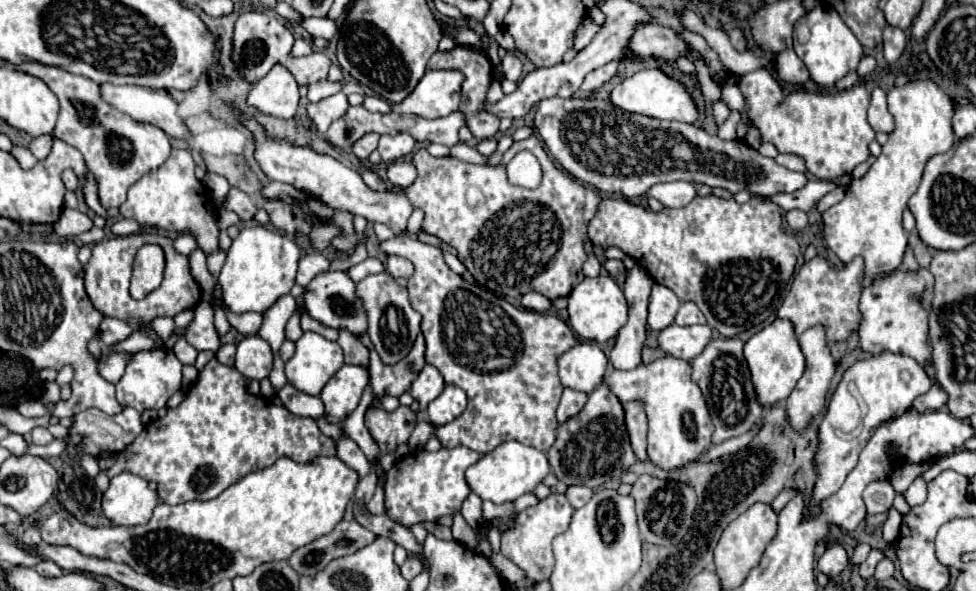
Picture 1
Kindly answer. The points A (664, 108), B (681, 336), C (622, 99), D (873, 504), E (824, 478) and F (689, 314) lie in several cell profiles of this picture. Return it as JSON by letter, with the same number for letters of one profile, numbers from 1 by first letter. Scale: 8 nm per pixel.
{"A":1,"B":2,"C":1,"D":3,"E":4,"F":5}

